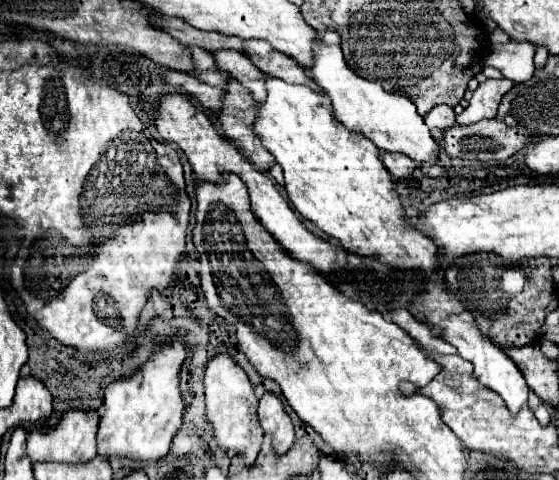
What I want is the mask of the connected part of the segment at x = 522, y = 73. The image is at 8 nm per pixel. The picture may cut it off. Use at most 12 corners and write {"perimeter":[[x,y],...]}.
{"perimeter":[[535,44],[491,46],[485,64],[517,84],[533,76]]}

